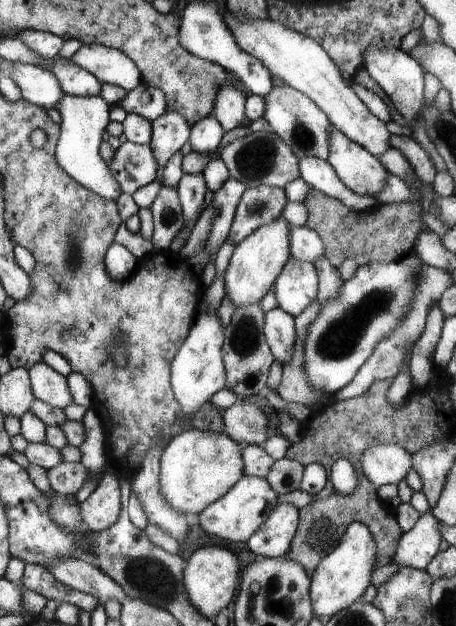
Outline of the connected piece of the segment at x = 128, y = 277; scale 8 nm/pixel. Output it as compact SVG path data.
M112 244L104 256L104 264L106 264L106 272L110 274L112 280L116 282L132 282L136 278L136 270L138 266L142 266L142 262L132 256L124 246L120 244Z

